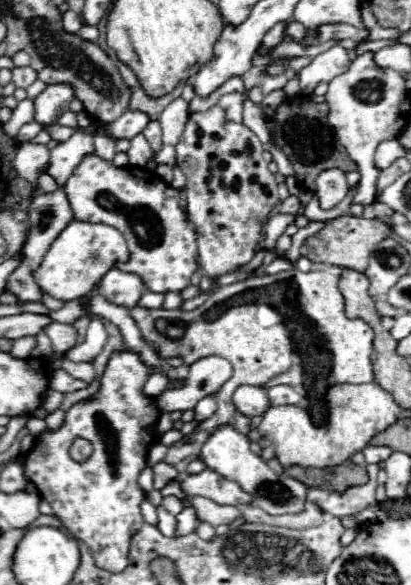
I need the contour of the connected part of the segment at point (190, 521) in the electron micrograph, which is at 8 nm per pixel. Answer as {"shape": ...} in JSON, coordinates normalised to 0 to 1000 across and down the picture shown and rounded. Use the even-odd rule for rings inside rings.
{"shape":[[[448,868],[433,882],[428,882],[428,916],[453,916],[462,909],[477,906],[482,899],[482,885],[477,885],[477,872],[472,868]]]}

